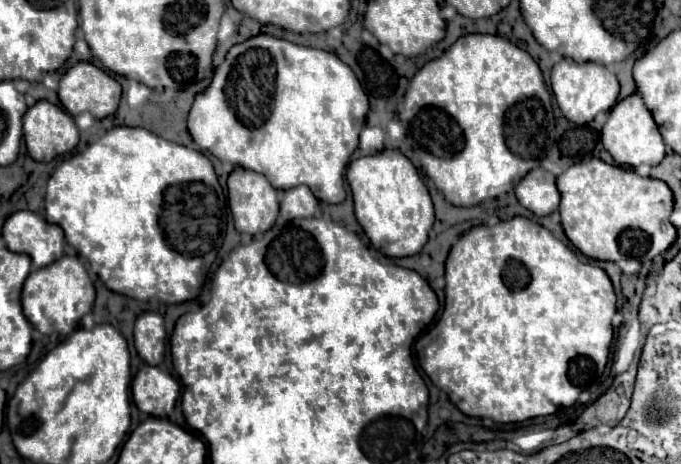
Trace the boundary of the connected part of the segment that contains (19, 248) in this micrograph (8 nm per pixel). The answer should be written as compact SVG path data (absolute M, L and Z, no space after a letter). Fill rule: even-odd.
M27 210L15 212L5 220L3 240L11 252L27 254L37 268L61 258L65 246L65 236L59 226Z

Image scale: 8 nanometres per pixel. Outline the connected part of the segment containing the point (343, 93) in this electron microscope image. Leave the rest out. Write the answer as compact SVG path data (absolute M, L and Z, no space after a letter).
M259 34L259 36L253 36L241 44L235 44L225 62L215 70L215 76L213 76L213 82L211 86L197 94L193 106L191 106L191 112L189 112L189 134L193 138L193 142L197 146L201 146L201 150L209 150L215 158L219 158L221 162L229 162L233 166L241 166L241 168L247 168L247 170L253 170L253 172L261 172L267 176L267 180L273 184L273 188L277 190L287 190L287 188L293 188L293 186L309 186L311 192L321 200L321 202L327 202L327 204L339 204L345 200L345 186L343 186L343 174L345 174L345 168L349 164L349 158L351 154L355 152L357 148L357 142L359 142L359 132L361 128L365 126L365 116L367 116L367 110L369 110L369 100L367 100L367 94L363 92L357 76L353 74L353 70L343 64L333 52L325 52L325 50L317 50L317 48L307 48L307 46L299 46L299 44L293 44L289 40L281 40L281 38L275 38L275 36L269 36L269 34Z

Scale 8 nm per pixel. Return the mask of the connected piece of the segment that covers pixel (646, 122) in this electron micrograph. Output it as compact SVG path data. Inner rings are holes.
M631 94L613 106L613 110L609 112L609 120L601 130L601 142L605 150L613 156L613 160L621 166L631 166L631 168L637 168L641 164L657 166L665 156L665 144L659 134L659 128L653 122L653 116L645 108L639 94Z

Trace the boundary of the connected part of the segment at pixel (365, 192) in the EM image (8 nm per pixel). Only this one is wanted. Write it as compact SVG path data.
M383 150L375 156L363 156L359 160L353 160L347 168L347 182L353 192L353 202L355 202L355 216L359 224L363 226L367 238L385 256L391 258L403 258L403 256L413 256L417 254L429 236L429 230L433 226L433 202L431 196L421 182L415 166L409 162L407 156L403 156L399 150Z

